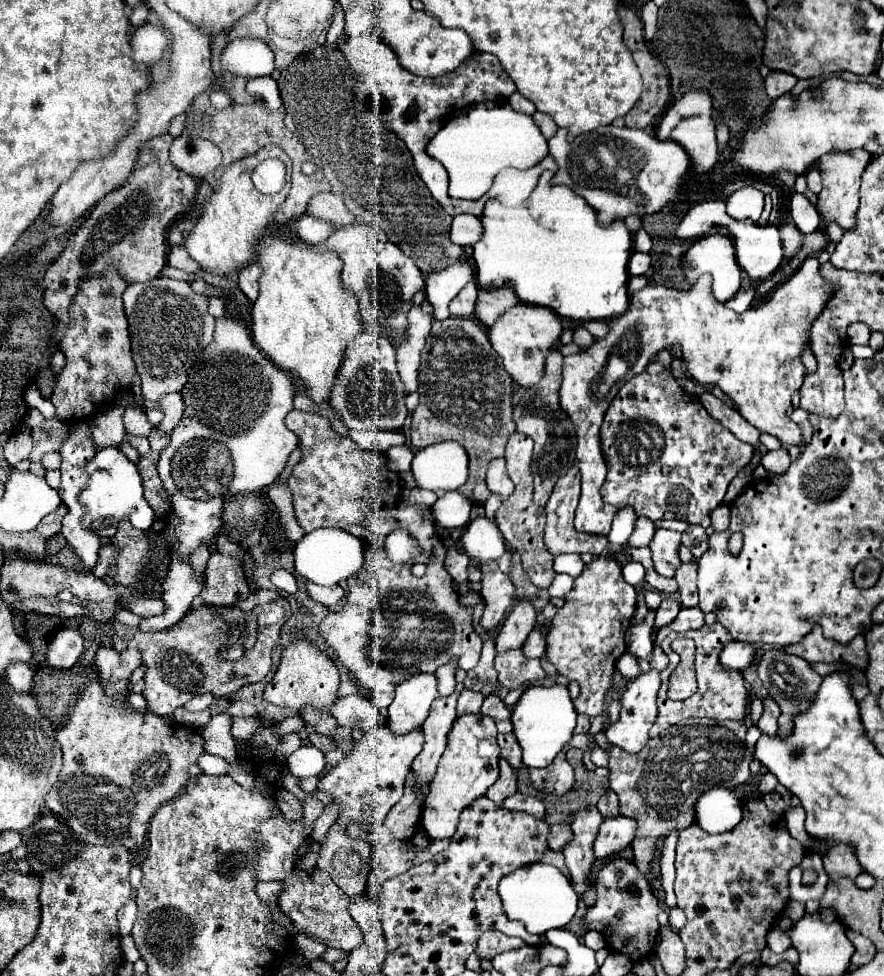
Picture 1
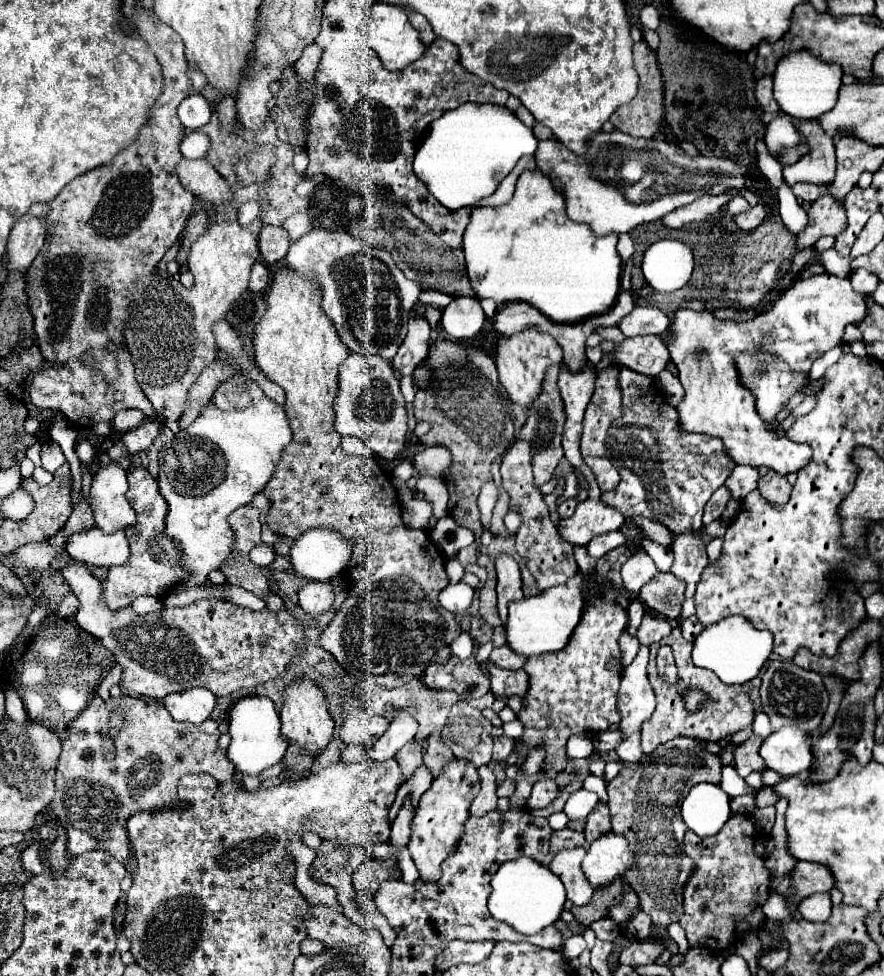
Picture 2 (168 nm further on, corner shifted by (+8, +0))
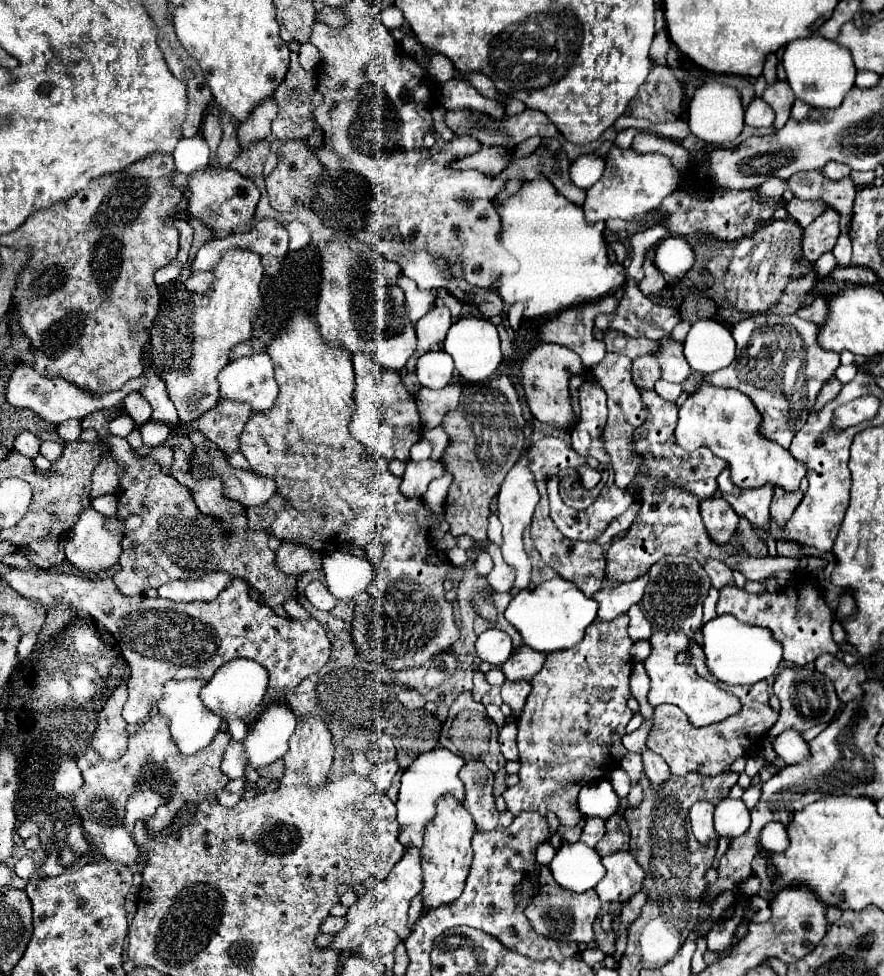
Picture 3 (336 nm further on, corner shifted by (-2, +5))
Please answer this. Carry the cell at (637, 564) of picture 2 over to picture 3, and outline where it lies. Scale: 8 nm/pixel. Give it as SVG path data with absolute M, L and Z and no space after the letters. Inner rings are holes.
M643 575L629 583L619 583L615 587L607 587L607 589L603 587L601 591L597 591L593 599L599 603L599 611L597 611L599 619L611 621L621 613L627 613L631 605L641 601L647 581L649 581L647 575Z

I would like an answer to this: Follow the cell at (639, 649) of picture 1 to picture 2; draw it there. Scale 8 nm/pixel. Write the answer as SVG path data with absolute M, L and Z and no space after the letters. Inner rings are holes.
M641 646L637 658L633 660L633 664L629 668L623 670L623 678L621 678L621 688L617 694L617 708L621 712L621 734L623 734L623 742L617 746L617 754L621 760L629 762L629 764L637 764L643 760L643 750L639 746L639 738L641 738L641 724L653 714L655 710L655 694L651 690L651 684L647 680L647 658L649 658L649 648Z

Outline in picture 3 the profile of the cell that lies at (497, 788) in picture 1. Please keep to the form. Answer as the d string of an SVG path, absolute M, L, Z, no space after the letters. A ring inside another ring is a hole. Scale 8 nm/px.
M471 759L459 773L465 785L465 805L475 819L477 829L495 829L499 811L493 797L493 773L479 759Z

